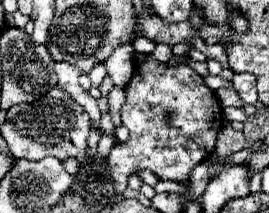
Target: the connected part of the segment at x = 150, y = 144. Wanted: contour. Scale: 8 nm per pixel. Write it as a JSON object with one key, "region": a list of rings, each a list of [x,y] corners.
{"region":[[[151,54],[135,68],[131,82],[125,86],[127,100],[121,108],[121,120],[129,128],[129,140],[125,146],[115,146],[107,158],[109,178],[113,182],[115,194],[123,194],[127,188],[127,178],[137,168],[147,168],[157,174],[161,180],[173,180],[183,186],[189,186],[189,172],[207,156],[215,152],[217,132],[223,126],[223,110],[217,102],[217,96],[211,88],[205,86],[203,78],[186,64],[173,67],[160,64]]]}

